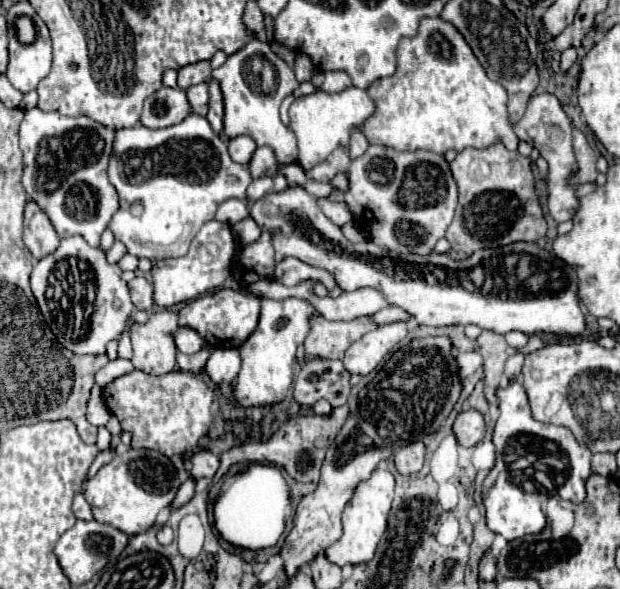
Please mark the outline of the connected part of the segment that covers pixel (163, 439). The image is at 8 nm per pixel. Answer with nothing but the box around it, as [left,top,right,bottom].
[103,371,213,457]

